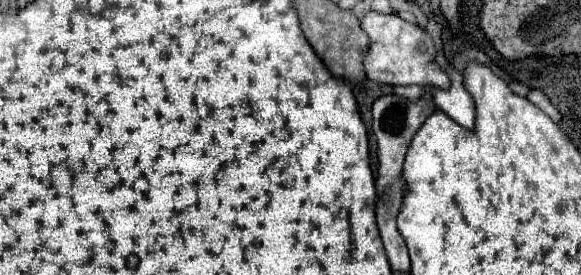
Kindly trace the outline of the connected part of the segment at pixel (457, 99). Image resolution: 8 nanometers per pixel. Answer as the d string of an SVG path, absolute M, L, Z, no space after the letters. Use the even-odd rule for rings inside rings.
M451 72L451 86L447 90L433 88L431 90L433 102L439 110L451 116L457 124L473 130L475 126L475 102L473 96L467 92L461 74Z

